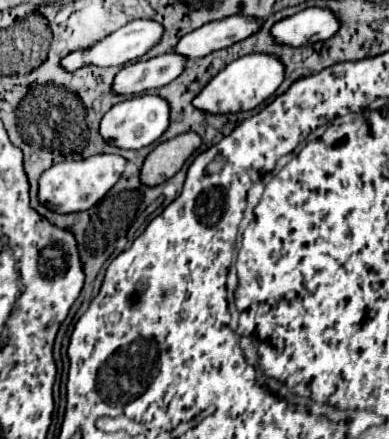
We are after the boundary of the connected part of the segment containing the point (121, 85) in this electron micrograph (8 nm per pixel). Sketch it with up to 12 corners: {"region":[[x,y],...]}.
{"region":[[174,51],[130,63],[112,91],[164,87],[184,73],[188,57]]}

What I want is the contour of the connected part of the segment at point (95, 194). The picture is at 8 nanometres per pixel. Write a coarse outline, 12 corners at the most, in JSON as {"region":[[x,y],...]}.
{"region":[[98,153],[52,165],[40,201],[86,211],[120,179],[126,159]]}

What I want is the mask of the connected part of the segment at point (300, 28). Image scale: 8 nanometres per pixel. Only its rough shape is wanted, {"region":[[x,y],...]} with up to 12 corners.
{"region":[[308,7],[278,21],[278,43],[302,47],[334,37],[332,9]]}

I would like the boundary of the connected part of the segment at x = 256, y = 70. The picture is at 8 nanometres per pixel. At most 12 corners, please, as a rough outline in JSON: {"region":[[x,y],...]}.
{"region":[[244,55],[202,91],[198,109],[250,111],[284,81],[284,63]]}

